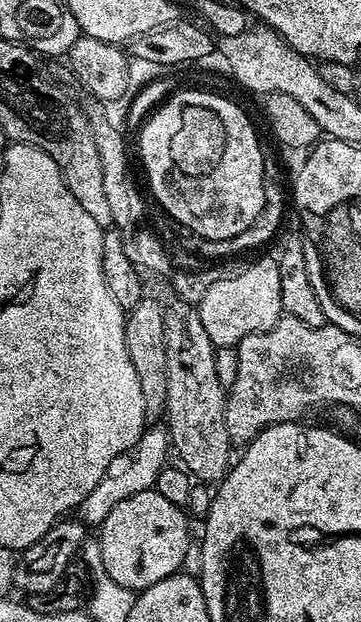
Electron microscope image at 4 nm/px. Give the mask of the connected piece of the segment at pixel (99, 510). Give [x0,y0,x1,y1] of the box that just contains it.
[77,425,169,528]

